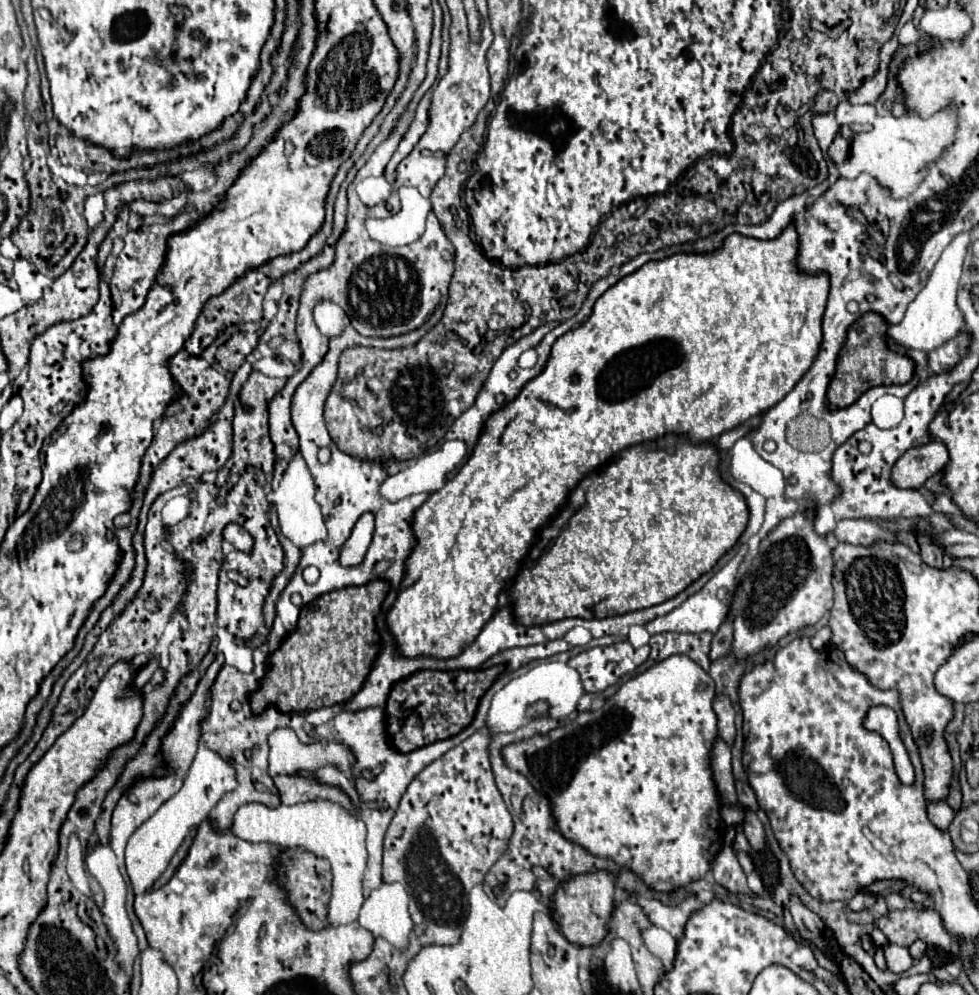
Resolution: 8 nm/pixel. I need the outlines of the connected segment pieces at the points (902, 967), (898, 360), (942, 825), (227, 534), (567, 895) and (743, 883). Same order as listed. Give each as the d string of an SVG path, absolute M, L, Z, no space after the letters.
M889 944L885 948L885 960L887 960L887 968L895 974L903 974L913 964L909 950L903 948L903 946L895 946L895 944Z
M867 312L863 314L847 332L847 342L841 348L839 362L837 362L837 372L835 378L829 386L829 406L833 410L837 408L847 408L853 402L859 400L863 392L867 392L873 386L889 386L889 384L907 384L913 378L915 372L915 362L909 356L897 354L887 346L887 334L889 324L885 318L877 312Z
M943 800L943 802L929 802L927 806L927 812L929 812L929 820L939 828L939 830L947 830L955 812L949 808L949 804Z
M237 524L225 526L223 538L225 538L235 550L239 550L239 552L247 552L247 554L249 554L249 552L253 550L253 538L251 538L251 534L249 534L245 528L237 526Z
M601 870L593 874L577 874L569 878L553 896L553 918L561 926L563 936L575 946L599 946L607 936L609 920L613 914L613 892L615 876Z
M723 846L723 850L717 854L713 868L711 868L717 884L721 884L725 890L733 894L750 894L752 893L747 886L747 876L743 874L741 866L737 864L735 850L729 846Z

